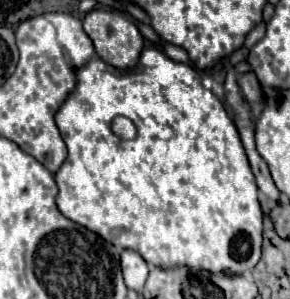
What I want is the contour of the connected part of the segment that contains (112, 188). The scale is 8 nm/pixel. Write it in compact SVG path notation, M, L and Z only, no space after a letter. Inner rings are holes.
M145 48L131 72L93 58L77 70L77 86L55 120L63 128L69 150L65 164L55 174L59 186L57 206L63 216L93 230L117 248L139 252L147 264L163 270L189 266L191 270L239 276L255 268L261 258L263 232L257 184L231 116L217 96L203 88L193 66L175 62L157 48ZM115 116L127 116L137 126L133 140L123 142L111 132Z

